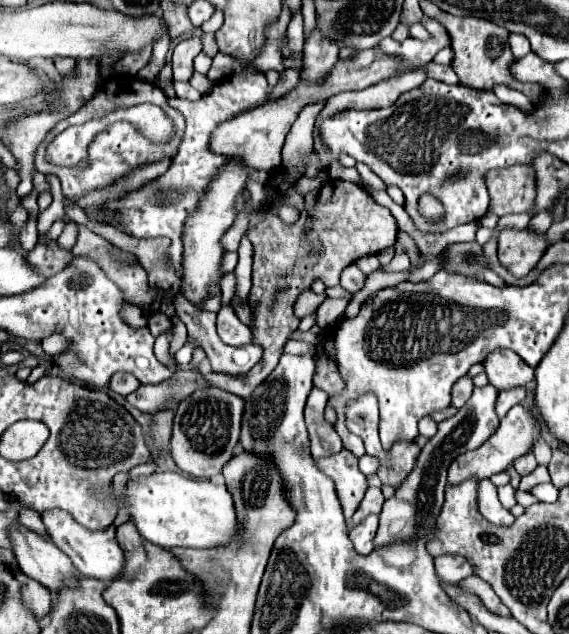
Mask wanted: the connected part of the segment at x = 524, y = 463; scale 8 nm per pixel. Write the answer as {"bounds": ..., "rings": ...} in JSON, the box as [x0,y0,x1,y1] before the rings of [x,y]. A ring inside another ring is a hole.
{"bounds":[513,450,537,476],"rings":[[[529,450],[527,454],[523,454],[523,458],[515,460],[515,462],[513,462],[513,466],[515,466],[515,470],[517,470],[521,476],[525,476],[525,474],[531,474],[531,472],[537,468],[537,460],[535,460],[535,454],[533,454],[533,450]]]}

